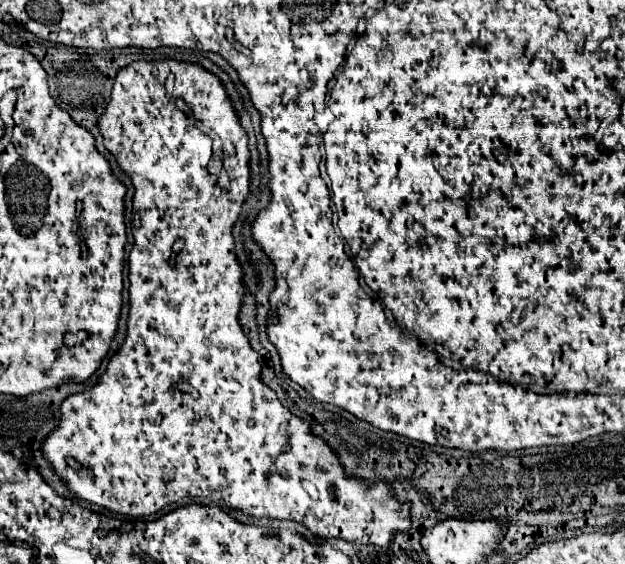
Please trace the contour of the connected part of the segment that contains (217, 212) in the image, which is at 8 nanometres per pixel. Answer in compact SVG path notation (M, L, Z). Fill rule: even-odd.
M134 61L128 67L120 69L114 89L112 101L108 103L104 115L100 117L100 133L104 137L106 149L116 157L118 165L132 177L136 187L134 193L134 215L140 219L140 225L132 229L134 247L130 253L130 317L128 317L128 335L118 349L118 353L108 363L108 373L100 377L100 381L84 393L70 395L62 403L62 421L58 429L46 437L44 455L52 463L54 471L64 479L68 489L88 503L100 505L120 515L146 517L166 503L176 503L188 497L208 499L212 503L228 505L232 509L240 509L252 517L272 517L272 519L290 519L304 523L314 535L322 539L344 539L350 543L372 543L380 547L388 547L396 531L410 529L410 503L398 503L390 483L378 481L374 485L362 483L342 469L338 457L330 451L330 447L310 433L310 425L290 411L276 399L276 393L270 391L260 381L260 361L256 351L250 347L248 337L242 333L238 323L238 309L244 295L242 285L242 267L234 257L234 239L232 225L238 219L240 207L250 193L250 151L246 131L238 123L238 115L220 83L220 79L208 73L202 65L182 63L182 61Z

